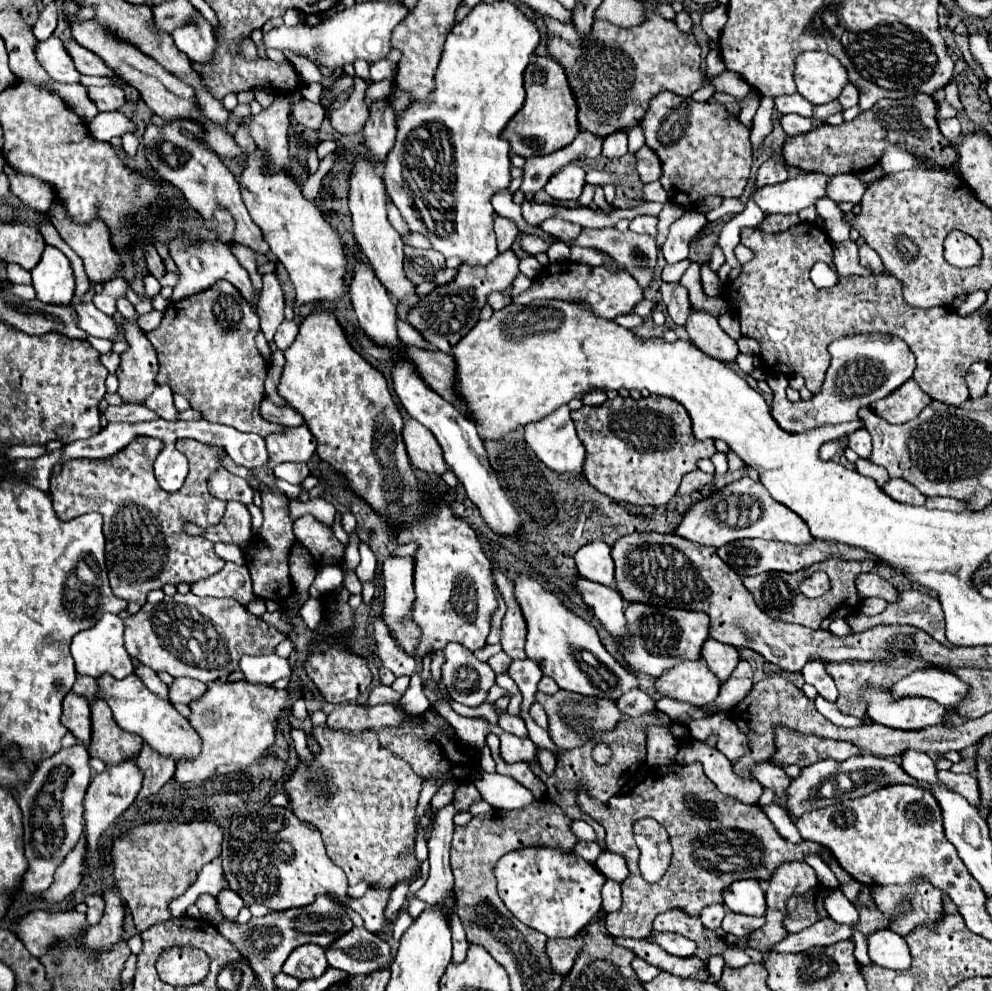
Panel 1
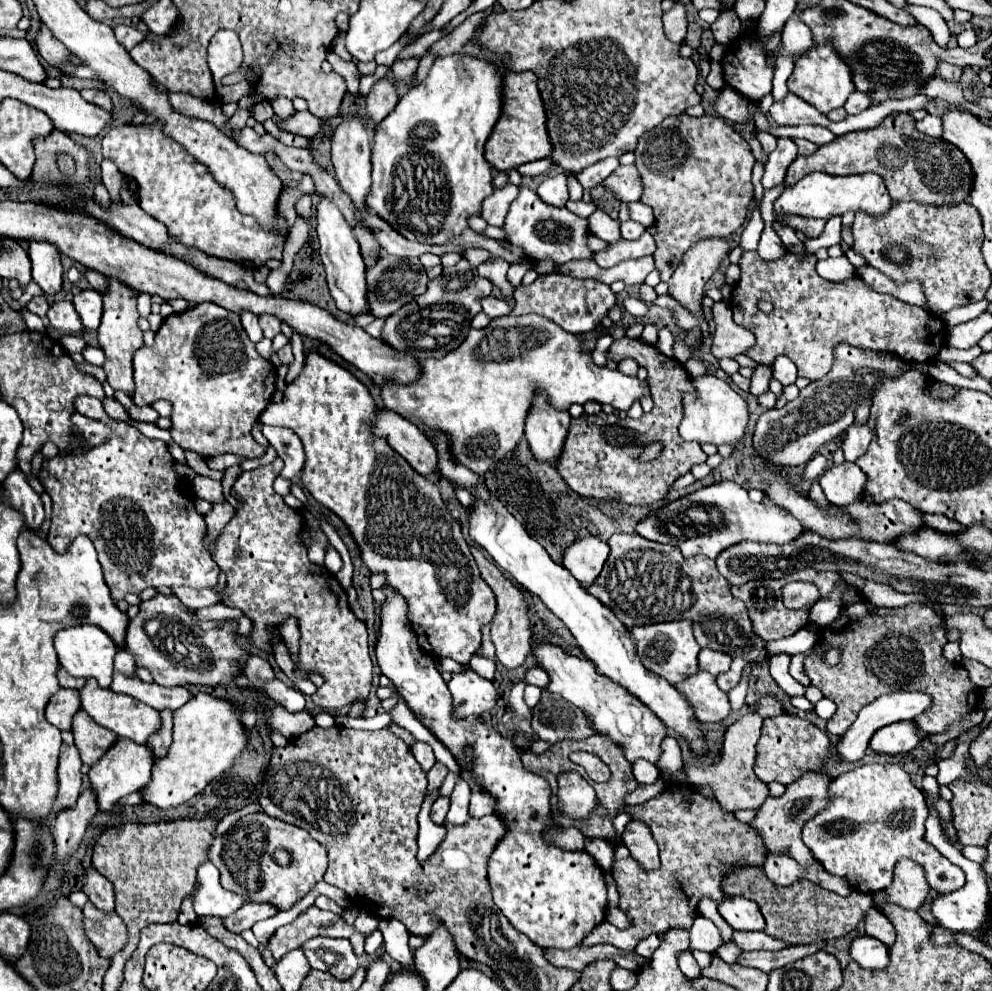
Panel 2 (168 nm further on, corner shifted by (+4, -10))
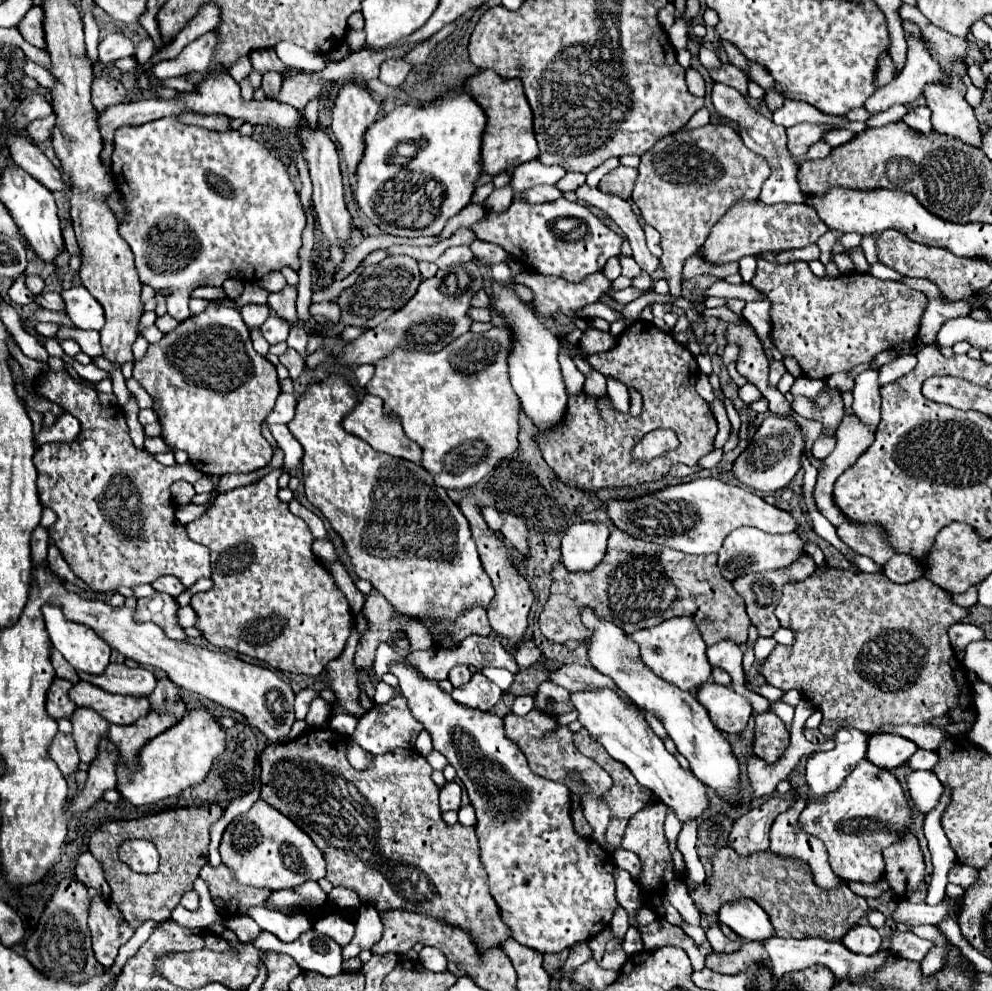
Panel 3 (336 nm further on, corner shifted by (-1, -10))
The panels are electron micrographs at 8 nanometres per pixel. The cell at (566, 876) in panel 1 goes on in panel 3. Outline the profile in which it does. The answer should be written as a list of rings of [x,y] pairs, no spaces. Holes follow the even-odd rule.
[[[393,662],[391,664],[391,674],[395,674],[399,678],[399,688],[401,688],[401,694],[407,698],[407,704],[411,708],[411,714],[425,726],[425,730],[431,734],[433,738],[433,748],[437,752],[441,752],[449,764],[457,770],[457,776],[463,780],[463,784],[467,786],[467,792],[469,792],[469,798],[471,798],[471,804],[475,806],[477,810],[477,836],[479,836],[479,844],[481,844],[481,862],[489,874],[489,888],[491,888],[491,896],[497,900],[499,908],[501,908],[501,914],[503,914],[503,920],[505,924],[511,928],[513,932],[513,938],[527,946],[527,948],[533,948],[541,954],[551,954],[551,952],[561,952],[565,948],[571,948],[575,942],[583,942],[583,940],[591,940],[593,936],[597,936],[597,932],[605,930],[615,914],[615,908],[619,906],[617,900],[615,900],[615,884],[613,884],[613,856],[609,852],[605,852],[605,848],[601,848],[599,844],[595,844],[593,840],[589,838],[583,838],[575,832],[573,828],[573,820],[571,820],[571,806],[569,806],[569,788],[565,784],[559,784],[559,782],[553,782],[553,780],[547,780],[547,778],[541,778],[537,776],[535,772],[529,770],[527,766],[527,758],[523,756],[523,752],[519,750],[519,746],[515,742],[511,742],[505,732],[503,732],[503,720],[493,714],[493,712],[477,712],[473,708],[465,708],[463,704],[457,704],[449,692],[441,690],[439,688],[439,680],[429,680],[425,678],[415,666],[407,664],[407,662]]]

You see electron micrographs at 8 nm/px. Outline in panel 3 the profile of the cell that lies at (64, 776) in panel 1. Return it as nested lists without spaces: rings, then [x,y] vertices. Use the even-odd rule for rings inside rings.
[[[57,734],[51,748],[49,748],[49,756],[57,762],[61,774],[75,774],[79,770],[79,756],[77,756],[77,748],[73,744],[71,734]]]

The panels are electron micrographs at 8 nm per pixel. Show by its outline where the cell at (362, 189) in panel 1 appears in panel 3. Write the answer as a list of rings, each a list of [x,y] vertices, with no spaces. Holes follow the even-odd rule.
[[[345,84],[335,100],[335,108],[333,108],[333,122],[331,122],[331,130],[337,138],[337,144],[341,148],[343,160],[347,164],[347,170],[351,174],[355,174],[357,164],[361,162],[361,152],[365,152],[365,132],[367,128],[377,120],[377,112],[379,106],[375,102],[375,98],[369,94],[367,88],[359,86],[359,84]]]

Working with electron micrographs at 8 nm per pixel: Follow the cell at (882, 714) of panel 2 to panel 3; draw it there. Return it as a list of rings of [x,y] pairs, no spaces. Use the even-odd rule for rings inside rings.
[[[841,728],[835,736],[835,748],[827,752],[811,754],[807,760],[807,784],[809,796],[823,796],[833,792],[849,772],[865,758],[869,734],[855,728]]]

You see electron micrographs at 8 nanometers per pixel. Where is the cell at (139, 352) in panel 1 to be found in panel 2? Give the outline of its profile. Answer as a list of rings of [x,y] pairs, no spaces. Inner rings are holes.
[[[106,276],[106,292],[102,294],[104,302],[104,312],[102,312],[102,322],[98,328],[98,342],[100,348],[106,356],[104,360],[104,372],[106,380],[114,390],[122,390],[126,394],[134,392],[132,384],[132,356],[134,352],[142,346],[142,330],[138,328],[138,310],[136,310],[136,298],[138,292],[134,292],[130,286],[126,286],[120,280],[114,280]]]

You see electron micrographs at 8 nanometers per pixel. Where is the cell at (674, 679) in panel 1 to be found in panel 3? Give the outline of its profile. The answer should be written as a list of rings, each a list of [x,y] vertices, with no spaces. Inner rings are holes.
[[[705,682],[699,686],[695,696],[707,708],[711,722],[719,730],[729,732],[729,734],[743,732],[747,726],[747,720],[753,714],[751,704],[729,686]]]

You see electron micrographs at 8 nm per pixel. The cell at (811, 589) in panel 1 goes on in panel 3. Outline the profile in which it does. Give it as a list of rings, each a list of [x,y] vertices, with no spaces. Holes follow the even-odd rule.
[[[837,568],[817,570],[805,582],[783,586],[783,598],[775,614],[781,626],[797,632],[797,642],[793,646],[777,646],[763,662],[761,674],[771,686],[781,690],[797,688],[803,696],[811,696],[823,712],[819,730],[827,738],[843,726],[875,734],[881,732],[883,724],[929,724],[929,720],[957,708],[961,692],[955,672],[961,670],[961,664],[947,638],[947,628],[961,622],[967,616],[967,608],[957,606],[945,590],[927,578],[895,584],[883,574],[855,574]]]

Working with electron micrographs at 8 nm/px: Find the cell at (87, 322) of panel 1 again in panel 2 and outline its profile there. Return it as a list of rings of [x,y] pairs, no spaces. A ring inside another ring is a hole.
[[[58,300],[50,304],[48,320],[50,320],[50,326],[62,328],[68,332],[84,330],[84,326],[80,324],[80,318],[76,316],[76,310],[72,308],[72,302],[66,302],[66,300]]]

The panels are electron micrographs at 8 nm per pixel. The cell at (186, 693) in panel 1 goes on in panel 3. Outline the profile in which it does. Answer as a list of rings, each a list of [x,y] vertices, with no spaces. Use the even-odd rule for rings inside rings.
[[[109,664],[105,674],[89,676],[87,672],[77,672],[81,680],[87,680],[107,692],[123,696],[151,696],[157,686],[157,676],[147,668],[129,668],[125,664]]]

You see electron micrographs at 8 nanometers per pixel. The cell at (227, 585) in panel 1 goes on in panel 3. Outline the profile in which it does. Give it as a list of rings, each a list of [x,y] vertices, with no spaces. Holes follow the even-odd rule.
[[[161,576],[161,578],[157,578],[153,584],[151,584],[157,592],[165,592],[165,594],[171,594],[173,598],[177,598],[179,594],[183,594],[183,592],[187,592],[189,588],[185,588],[177,578],[173,578],[173,576]]]

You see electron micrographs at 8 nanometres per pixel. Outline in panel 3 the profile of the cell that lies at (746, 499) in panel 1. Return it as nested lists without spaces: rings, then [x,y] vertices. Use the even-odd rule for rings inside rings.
[[[697,478],[687,484],[669,486],[639,500],[611,500],[607,510],[615,526],[623,532],[675,548],[683,554],[717,554],[725,536],[741,526],[755,526],[769,534],[797,530],[797,520],[791,512],[775,504],[767,504],[745,488],[725,484],[715,478]]]

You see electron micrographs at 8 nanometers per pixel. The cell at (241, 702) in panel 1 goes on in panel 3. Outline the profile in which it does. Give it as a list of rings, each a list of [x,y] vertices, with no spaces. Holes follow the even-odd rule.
[[[205,706],[195,708],[187,712],[185,718],[177,722],[173,728],[155,736],[151,742],[145,744],[145,748],[141,748],[139,754],[139,760],[143,764],[141,772],[133,774],[123,764],[117,764],[117,778],[119,778],[117,790],[127,802],[135,806],[153,804],[177,796],[183,790],[201,784],[201,780],[205,780],[205,776],[213,768],[213,760],[217,760],[217,756],[221,756],[225,748],[227,748],[225,730],[213,716],[213,712]]]

